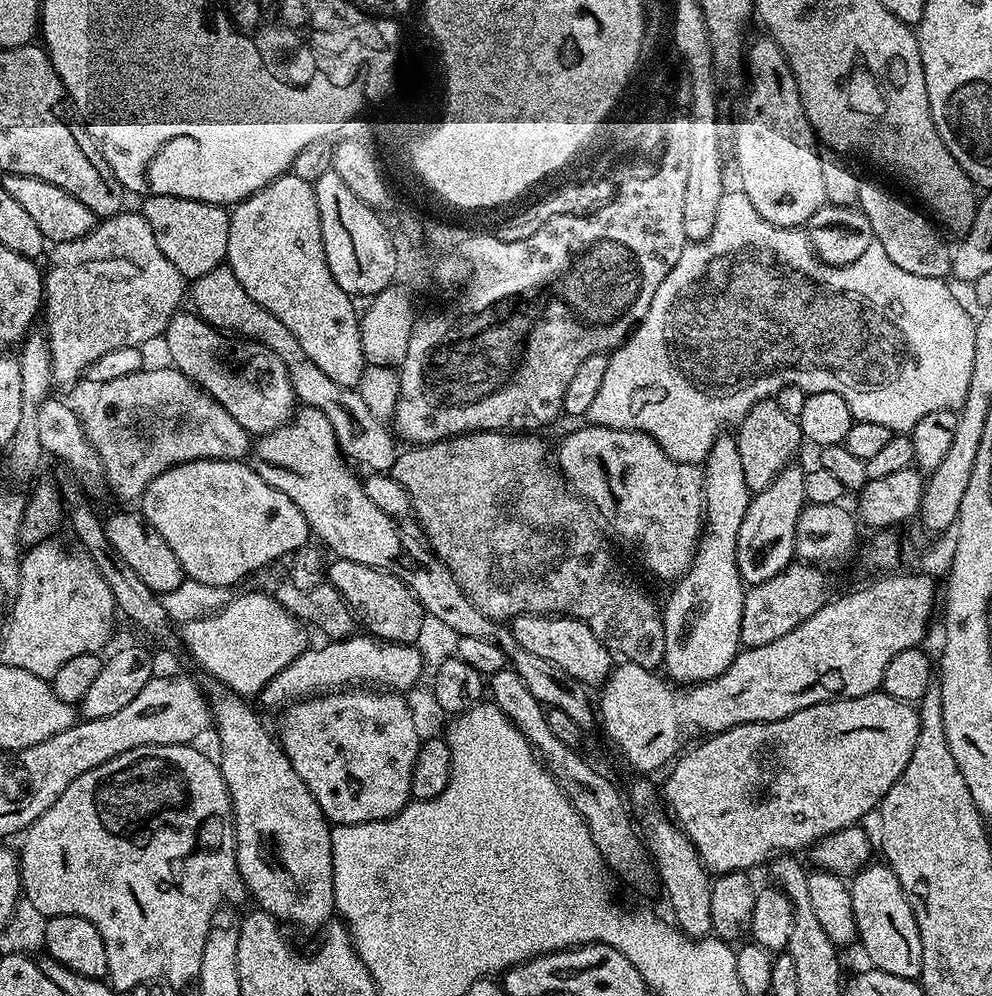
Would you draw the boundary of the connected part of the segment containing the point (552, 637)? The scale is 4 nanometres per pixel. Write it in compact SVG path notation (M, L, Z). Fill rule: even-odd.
M515 616L510 627L514 638L518 638L526 650L534 650L542 654L542 658L562 666L566 674L585 686L603 685L614 667L613 653L608 645L598 639L591 626L583 620L570 616Z

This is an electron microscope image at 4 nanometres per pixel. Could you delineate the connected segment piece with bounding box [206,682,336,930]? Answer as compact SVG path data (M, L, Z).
M212 682L206 688L212 709L214 732L220 739L218 763L220 773L232 799L232 822L236 825L236 861L244 887L257 900L259 907L285 925L323 929L333 919L334 866L332 865L332 828L324 817L306 782L298 778L298 770L290 762L275 735L264 729L260 716L252 712L243 695L226 685Z

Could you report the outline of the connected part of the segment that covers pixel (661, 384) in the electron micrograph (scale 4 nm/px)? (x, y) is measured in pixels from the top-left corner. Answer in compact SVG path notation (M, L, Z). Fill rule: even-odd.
M729 191L718 206L714 230L705 240L684 245L682 258L678 258L674 270L670 270L667 275L666 282L658 286L658 294L654 294L654 302L650 302L646 318L642 318L642 322L636 325L628 339L608 356L602 387L599 388L594 402L590 402L587 419L598 426L645 432L658 442L658 446L662 446L670 459L700 466L707 460L708 451L716 445L721 435L720 424L739 425L746 418L746 414L750 414L754 404L773 399L784 384L793 384L807 394L833 392L846 398L853 421L878 422L878 426L886 426L894 434L911 433L912 427L922 418L926 418L926 414L934 414L934 410L947 408L959 409L970 386L970 370L974 366L976 320L956 301L955 294L946 285L944 280L918 278L918 274L909 274L902 270L902 266L894 266L886 250L882 250L882 246L875 242L869 246L866 254L862 254L862 258L846 266L835 268L833 264L823 264L800 228L776 228L766 222L766 218L762 218L762 214L754 210L754 206L750 206L750 198L746 198L743 192Z

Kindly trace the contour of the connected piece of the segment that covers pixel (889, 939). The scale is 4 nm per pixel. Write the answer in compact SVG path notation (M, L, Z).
M869 863L850 880L858 944L864 947L871 967L898 978L916 980L922 970L922 938L918 934L918 922L894 870L887 863L879 863Z

